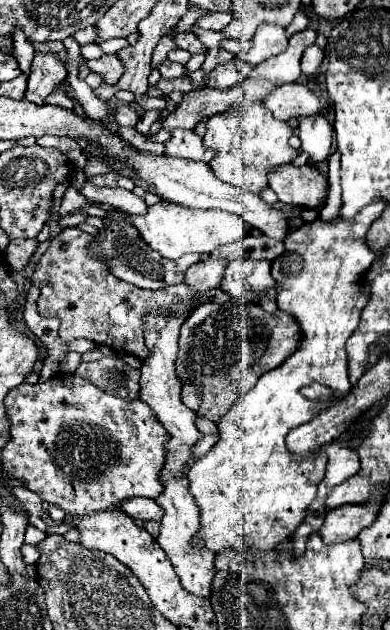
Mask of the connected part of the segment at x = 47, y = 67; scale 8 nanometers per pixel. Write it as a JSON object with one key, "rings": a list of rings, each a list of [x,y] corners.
{"rings":[[[34,56],[32,72],[28,76],[28,88],[24,100],[32,104],[44,104],[44,98],[56,88],[56,84],[66,76],[66,68],[54,56]]]}

